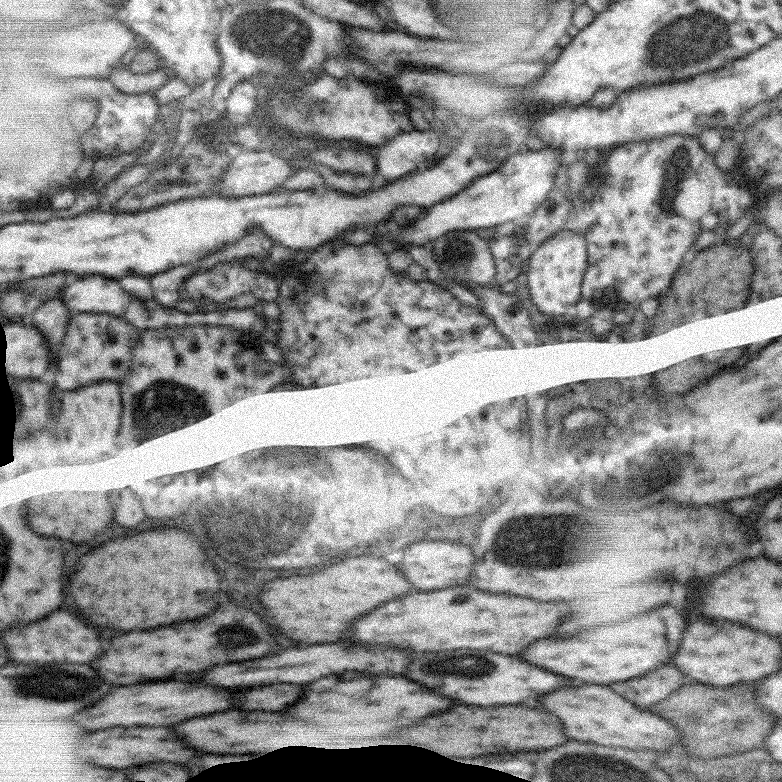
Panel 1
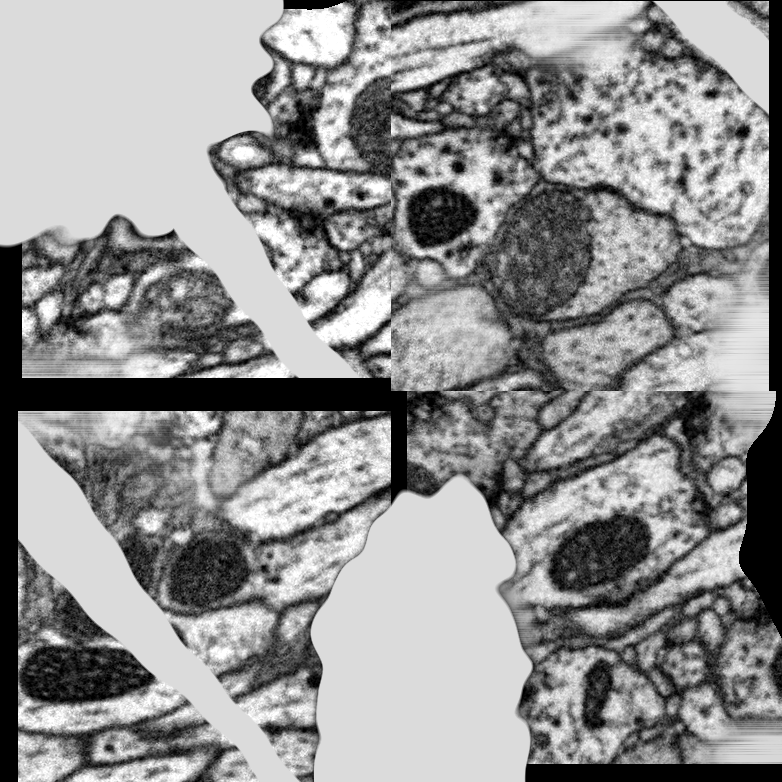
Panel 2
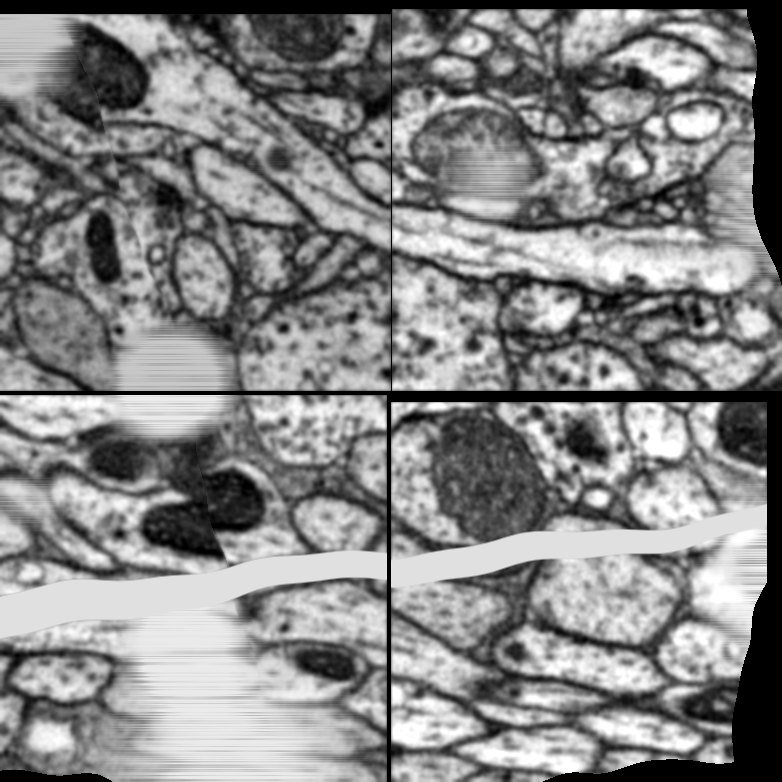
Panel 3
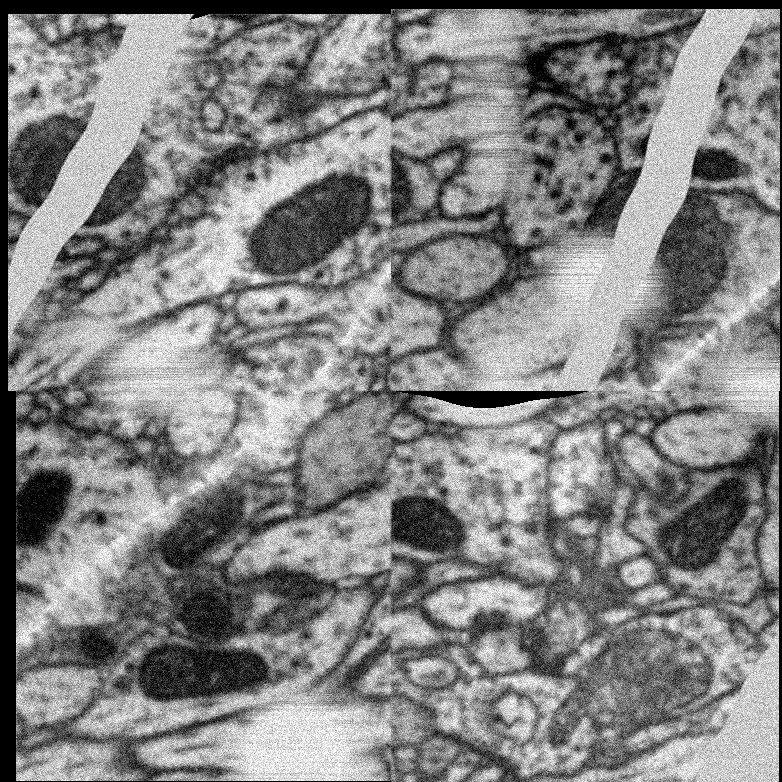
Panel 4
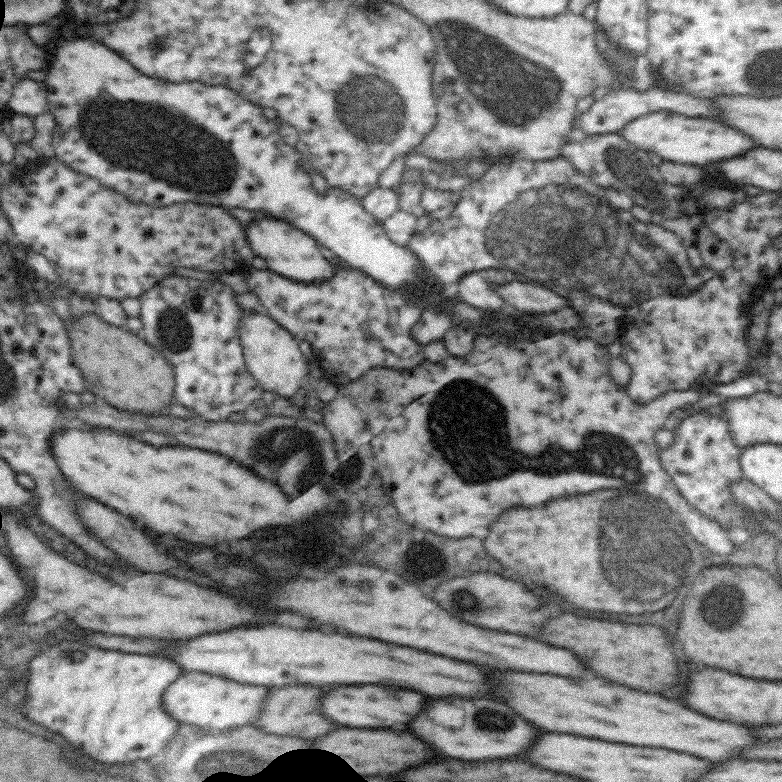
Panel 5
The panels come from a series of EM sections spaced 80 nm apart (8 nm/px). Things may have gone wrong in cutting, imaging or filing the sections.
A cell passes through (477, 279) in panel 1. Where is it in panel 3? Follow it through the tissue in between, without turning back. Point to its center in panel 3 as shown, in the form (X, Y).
(314, 246)

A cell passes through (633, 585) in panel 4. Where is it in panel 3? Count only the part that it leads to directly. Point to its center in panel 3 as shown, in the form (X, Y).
(472, 42)

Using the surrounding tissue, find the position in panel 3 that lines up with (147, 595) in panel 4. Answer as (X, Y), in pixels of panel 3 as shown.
(241, 432)

